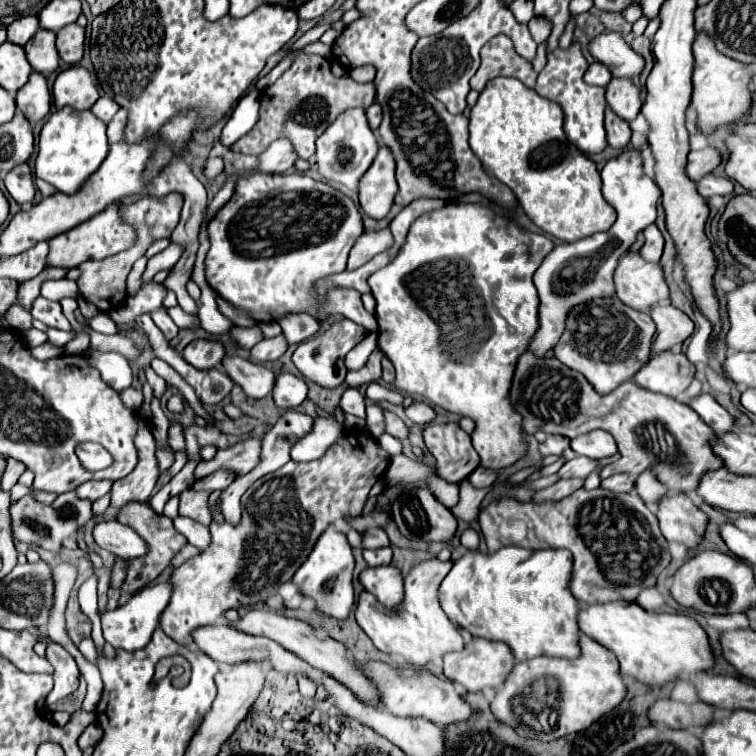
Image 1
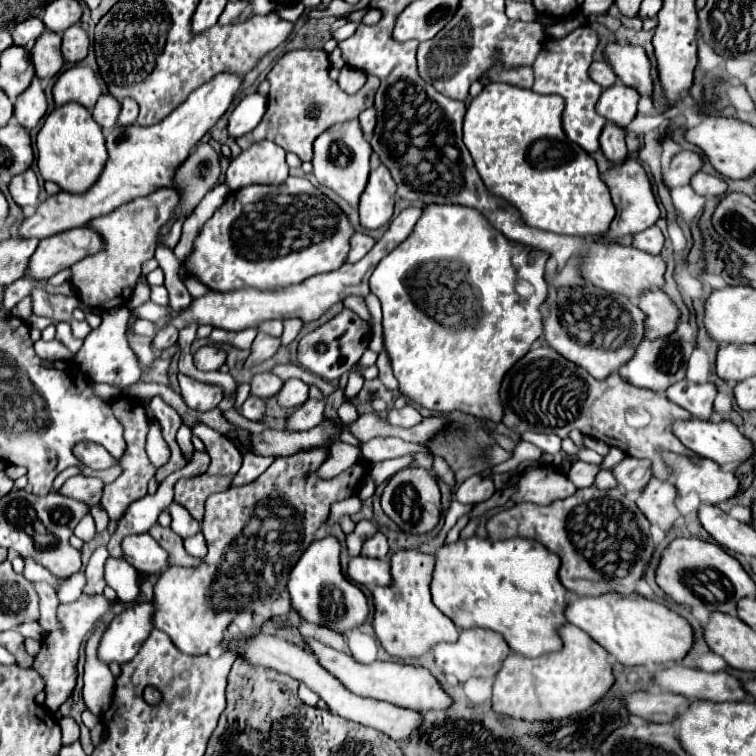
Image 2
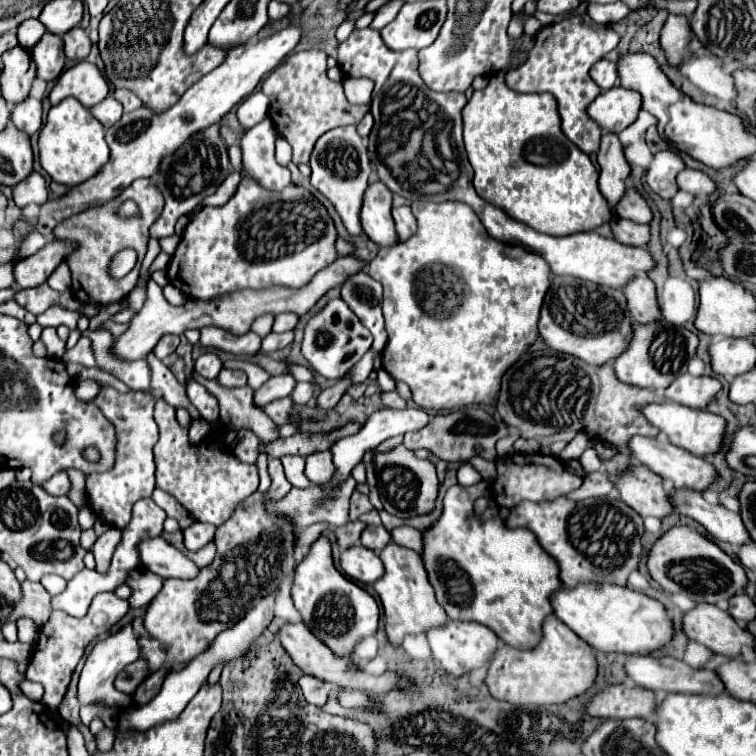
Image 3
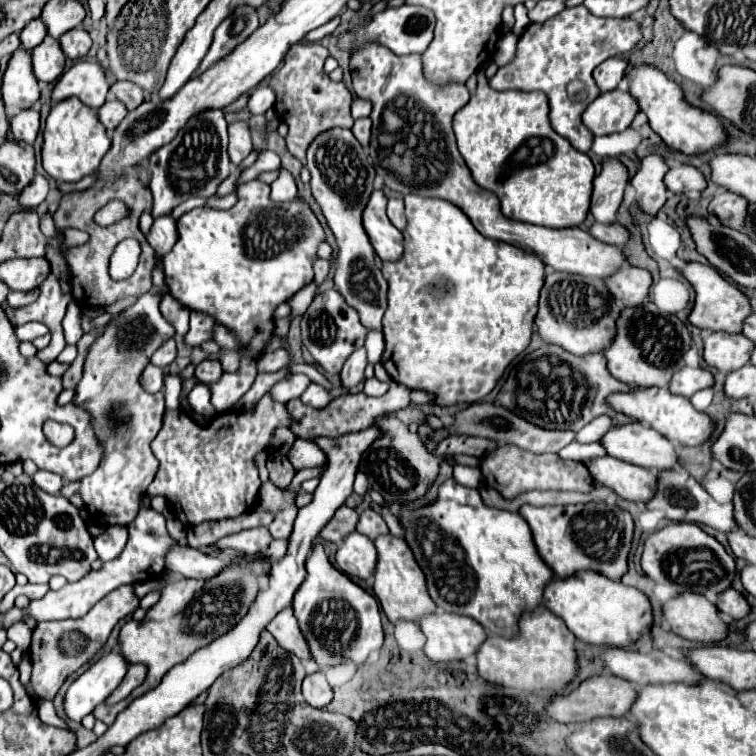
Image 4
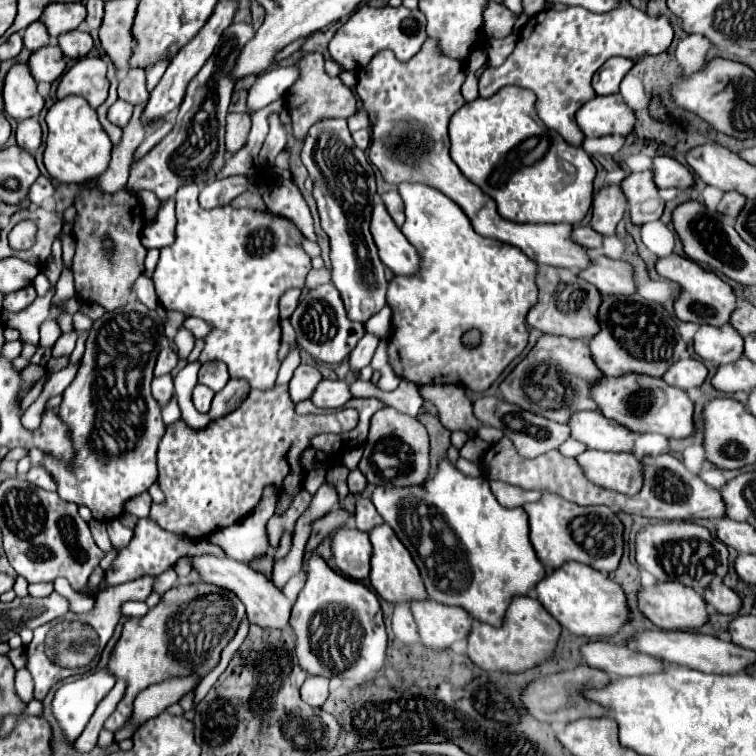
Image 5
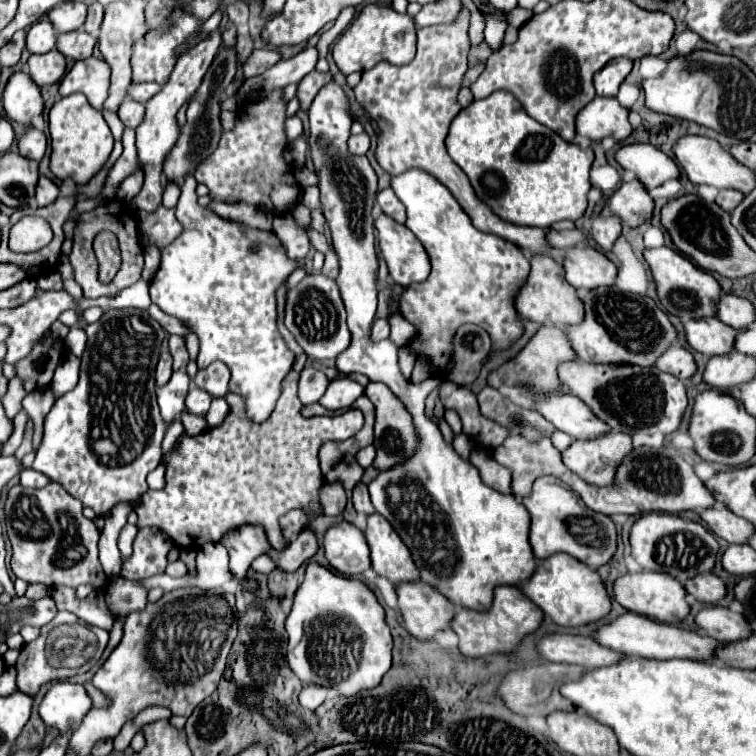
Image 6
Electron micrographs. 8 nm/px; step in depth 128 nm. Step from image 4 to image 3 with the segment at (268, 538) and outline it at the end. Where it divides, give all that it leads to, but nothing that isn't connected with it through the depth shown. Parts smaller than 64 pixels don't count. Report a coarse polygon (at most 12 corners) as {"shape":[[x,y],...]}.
{"shape":[[210,542],[198,552],[190,552],[200,568],[212,564],[216,544]]}

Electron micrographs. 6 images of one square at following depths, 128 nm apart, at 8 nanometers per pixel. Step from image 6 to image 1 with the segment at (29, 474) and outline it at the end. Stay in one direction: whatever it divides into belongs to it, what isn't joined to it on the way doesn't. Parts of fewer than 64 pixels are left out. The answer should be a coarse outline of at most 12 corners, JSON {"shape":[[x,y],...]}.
{"shape":[[88,480],[74,488],[78,498],[90,502],[112,488],[110,480]]}

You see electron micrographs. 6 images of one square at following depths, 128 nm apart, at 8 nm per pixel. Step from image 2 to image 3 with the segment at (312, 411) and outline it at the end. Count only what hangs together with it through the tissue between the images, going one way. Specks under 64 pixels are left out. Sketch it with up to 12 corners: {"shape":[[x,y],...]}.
{"shape":[[350,372],[318,396],[320,408],[332,408],[350,386]]}

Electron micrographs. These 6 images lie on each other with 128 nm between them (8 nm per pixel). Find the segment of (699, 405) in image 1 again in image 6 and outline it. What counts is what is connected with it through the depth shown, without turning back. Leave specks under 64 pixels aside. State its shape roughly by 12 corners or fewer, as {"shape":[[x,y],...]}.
{"shape":[[674,346],[658,356],[656,368],[688,380],[696,372],[692,354]]}

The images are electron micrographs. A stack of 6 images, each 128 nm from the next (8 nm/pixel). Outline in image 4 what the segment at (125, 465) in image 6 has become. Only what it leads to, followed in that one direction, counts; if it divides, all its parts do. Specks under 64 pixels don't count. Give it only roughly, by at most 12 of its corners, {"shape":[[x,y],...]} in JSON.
{"shape":[[140,296],[96,334],[72,400],[102,460],[64,484],[128,526],[158,470],[164,396],[140,376],[174,336]]}

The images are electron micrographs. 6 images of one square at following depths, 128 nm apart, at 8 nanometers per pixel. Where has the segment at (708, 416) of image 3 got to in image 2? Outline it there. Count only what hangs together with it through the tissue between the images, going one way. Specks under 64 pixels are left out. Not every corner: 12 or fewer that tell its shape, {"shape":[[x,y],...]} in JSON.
{"shape":[[674,420],[672,434],[694,454],[736,466],[754,450],[728,422]]}

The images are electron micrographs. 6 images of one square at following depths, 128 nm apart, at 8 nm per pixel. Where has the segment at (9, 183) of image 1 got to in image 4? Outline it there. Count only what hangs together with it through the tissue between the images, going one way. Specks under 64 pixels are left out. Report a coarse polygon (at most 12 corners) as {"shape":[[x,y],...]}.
{"shape":[[40,174],[20,192],[24,208],[38,208],[48,196],[48,180]]}

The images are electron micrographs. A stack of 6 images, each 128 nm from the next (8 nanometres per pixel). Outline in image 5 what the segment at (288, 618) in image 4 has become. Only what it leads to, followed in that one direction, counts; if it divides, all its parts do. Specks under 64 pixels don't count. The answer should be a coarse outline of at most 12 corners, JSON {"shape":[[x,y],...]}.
{"shape":[[192,556],[204,582],[234,592],[262,628],[292,606],[264,574],[228,556]]}

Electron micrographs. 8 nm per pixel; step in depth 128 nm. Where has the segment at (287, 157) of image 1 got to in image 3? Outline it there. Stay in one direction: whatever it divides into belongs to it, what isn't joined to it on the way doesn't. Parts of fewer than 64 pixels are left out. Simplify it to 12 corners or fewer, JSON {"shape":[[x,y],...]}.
{"shape":[[270,118],[246,130],[240,142],[242,176],[268,190],[292,184],[274,160]]}

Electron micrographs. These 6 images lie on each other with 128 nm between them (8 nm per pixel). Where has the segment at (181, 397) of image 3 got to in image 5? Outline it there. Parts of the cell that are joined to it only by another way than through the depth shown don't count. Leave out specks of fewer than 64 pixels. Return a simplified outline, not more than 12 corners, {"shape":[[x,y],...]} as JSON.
{"shape":[[174,398],[162,410],[164,424],[170,426],[180,420],[180,408]]}

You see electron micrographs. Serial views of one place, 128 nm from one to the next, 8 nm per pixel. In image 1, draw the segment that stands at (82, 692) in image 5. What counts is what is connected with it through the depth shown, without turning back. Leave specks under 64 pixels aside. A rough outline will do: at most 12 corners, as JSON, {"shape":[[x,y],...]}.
{"shape":[[168,584],[142,588],[102,612],[104,640],[144,648],[170,600]]}

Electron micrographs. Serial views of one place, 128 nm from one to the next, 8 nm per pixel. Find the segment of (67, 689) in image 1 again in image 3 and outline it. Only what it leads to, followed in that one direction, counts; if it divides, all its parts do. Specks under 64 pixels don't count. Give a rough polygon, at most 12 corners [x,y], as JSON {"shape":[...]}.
{"shape":[[112,592],[84,618],[52,612],[26,670],[42,702],[62,702],[72,672],[94,638],[130,610]]}

